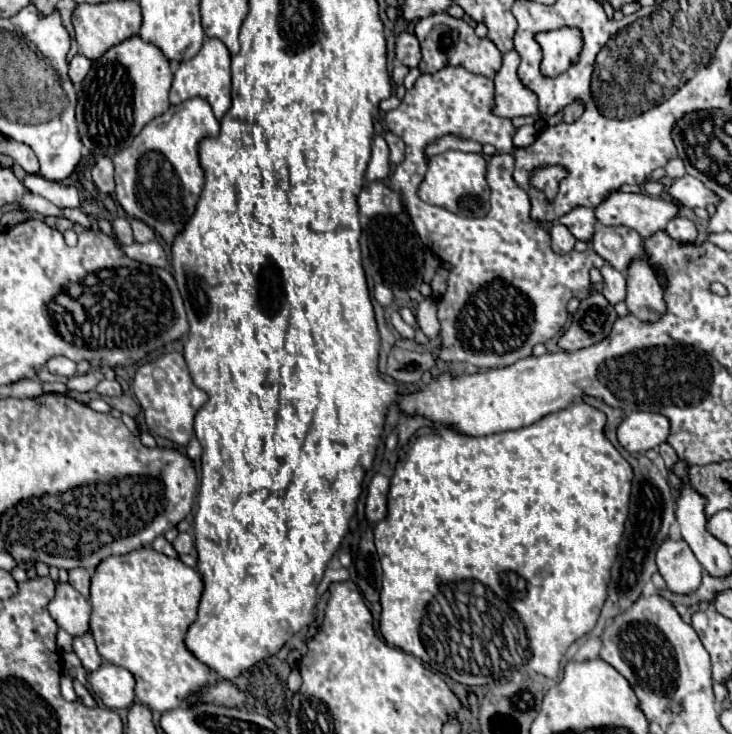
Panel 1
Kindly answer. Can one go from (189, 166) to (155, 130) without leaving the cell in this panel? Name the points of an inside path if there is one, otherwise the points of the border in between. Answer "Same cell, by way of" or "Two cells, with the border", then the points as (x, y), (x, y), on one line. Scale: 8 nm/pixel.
Same cell, by way of (174, 150)

